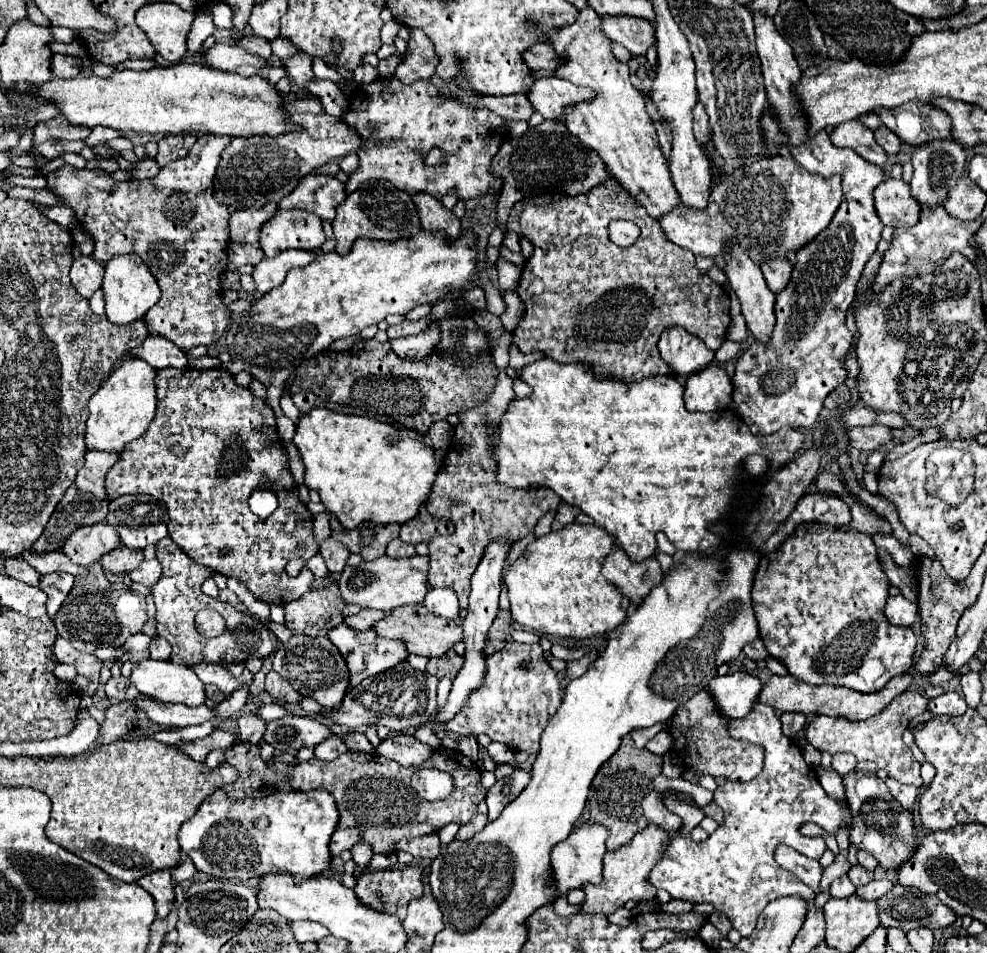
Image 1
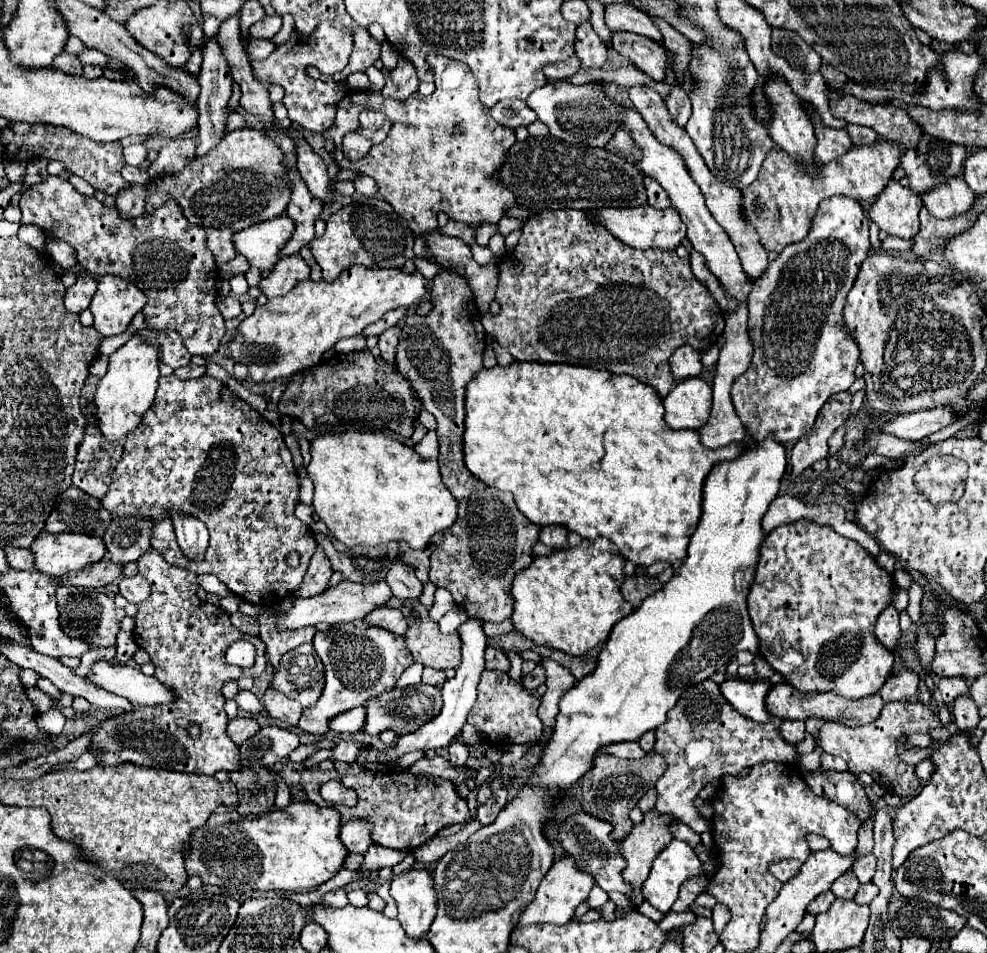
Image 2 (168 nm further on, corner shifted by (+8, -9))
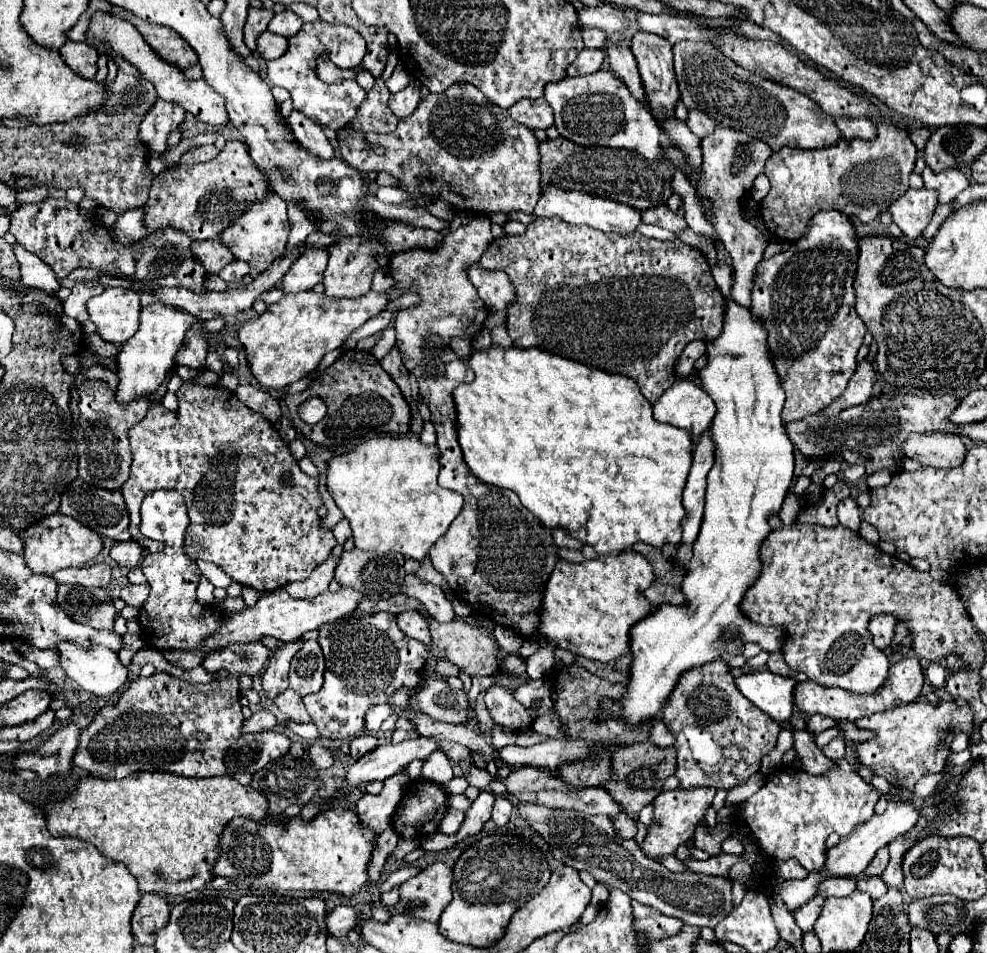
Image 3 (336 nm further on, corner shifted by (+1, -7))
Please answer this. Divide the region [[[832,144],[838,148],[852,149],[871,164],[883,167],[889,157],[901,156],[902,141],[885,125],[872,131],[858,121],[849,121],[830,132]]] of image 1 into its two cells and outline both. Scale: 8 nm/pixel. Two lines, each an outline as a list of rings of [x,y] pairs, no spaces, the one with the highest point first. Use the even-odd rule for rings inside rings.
[[[849,121],[835,127],[830,132],[832,144],[838,148],[852,149],[871,164],[883,167],[888,162],[888,154],[879,147],[874,131],[858,121]]]
[[[883,125],[874,131],[874,136],[879,147],[882,147],[889,157],[901,156],[902,141],[892,130],[887,129],[885,125]]]

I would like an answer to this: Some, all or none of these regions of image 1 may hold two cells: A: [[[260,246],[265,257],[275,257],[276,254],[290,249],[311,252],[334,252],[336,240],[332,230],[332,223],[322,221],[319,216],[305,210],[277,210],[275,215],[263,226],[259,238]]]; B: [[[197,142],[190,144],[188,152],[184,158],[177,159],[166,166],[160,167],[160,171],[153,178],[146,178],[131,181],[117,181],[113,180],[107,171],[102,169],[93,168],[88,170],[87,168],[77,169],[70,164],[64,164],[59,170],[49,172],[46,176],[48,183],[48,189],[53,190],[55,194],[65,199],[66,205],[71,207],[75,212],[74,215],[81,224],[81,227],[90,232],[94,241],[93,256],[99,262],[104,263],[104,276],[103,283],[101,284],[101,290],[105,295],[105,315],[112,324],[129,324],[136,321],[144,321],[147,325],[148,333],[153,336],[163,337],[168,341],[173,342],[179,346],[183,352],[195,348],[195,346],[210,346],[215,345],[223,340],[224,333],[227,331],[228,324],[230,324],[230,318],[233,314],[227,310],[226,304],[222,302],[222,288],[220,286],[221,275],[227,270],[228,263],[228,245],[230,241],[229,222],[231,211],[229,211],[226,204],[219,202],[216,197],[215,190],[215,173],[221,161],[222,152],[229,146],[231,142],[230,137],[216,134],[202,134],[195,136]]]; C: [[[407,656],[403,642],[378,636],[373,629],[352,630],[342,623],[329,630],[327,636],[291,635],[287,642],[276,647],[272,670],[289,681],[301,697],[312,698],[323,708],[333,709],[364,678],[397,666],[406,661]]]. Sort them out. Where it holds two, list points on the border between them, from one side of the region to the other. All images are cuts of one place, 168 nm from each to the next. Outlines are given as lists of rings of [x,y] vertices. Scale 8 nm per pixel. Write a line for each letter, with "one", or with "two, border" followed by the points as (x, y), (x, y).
A: two, border (322, 221), (321, 225), (325, 239), (319, 247), (319, 251)
B: two, border (103, 262), (126, 253), (136, 253), (145, 262), (156, 280), (160, 295), (142, 320)
C: two, border (327, 635), (346, 662), (350, 688)

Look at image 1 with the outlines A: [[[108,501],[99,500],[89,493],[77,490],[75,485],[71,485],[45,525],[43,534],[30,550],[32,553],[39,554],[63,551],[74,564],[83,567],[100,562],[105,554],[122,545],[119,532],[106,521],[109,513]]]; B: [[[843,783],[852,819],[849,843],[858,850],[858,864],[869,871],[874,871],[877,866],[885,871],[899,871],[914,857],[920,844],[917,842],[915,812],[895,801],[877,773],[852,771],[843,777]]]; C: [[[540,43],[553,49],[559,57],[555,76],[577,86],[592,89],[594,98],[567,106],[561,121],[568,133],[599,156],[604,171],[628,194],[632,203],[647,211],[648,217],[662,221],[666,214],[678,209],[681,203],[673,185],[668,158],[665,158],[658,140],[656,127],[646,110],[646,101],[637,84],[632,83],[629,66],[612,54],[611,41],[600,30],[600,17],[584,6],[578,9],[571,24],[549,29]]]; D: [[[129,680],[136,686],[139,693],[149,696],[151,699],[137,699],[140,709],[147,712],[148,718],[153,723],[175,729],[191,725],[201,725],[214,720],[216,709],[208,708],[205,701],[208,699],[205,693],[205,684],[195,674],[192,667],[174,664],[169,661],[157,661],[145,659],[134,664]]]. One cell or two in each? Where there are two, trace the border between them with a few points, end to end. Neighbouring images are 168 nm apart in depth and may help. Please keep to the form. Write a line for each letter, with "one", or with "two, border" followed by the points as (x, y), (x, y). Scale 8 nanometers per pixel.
A: two, border (105, 521), (79, 527), (64, 542), (62, 550)
B: two, border (858, 851), (864, 850), (870, 853), (877, 860), (878, 865)
C: one
D: two, border (150, 699), (164, 702), (179, 702), (191, 707), (204, 704)

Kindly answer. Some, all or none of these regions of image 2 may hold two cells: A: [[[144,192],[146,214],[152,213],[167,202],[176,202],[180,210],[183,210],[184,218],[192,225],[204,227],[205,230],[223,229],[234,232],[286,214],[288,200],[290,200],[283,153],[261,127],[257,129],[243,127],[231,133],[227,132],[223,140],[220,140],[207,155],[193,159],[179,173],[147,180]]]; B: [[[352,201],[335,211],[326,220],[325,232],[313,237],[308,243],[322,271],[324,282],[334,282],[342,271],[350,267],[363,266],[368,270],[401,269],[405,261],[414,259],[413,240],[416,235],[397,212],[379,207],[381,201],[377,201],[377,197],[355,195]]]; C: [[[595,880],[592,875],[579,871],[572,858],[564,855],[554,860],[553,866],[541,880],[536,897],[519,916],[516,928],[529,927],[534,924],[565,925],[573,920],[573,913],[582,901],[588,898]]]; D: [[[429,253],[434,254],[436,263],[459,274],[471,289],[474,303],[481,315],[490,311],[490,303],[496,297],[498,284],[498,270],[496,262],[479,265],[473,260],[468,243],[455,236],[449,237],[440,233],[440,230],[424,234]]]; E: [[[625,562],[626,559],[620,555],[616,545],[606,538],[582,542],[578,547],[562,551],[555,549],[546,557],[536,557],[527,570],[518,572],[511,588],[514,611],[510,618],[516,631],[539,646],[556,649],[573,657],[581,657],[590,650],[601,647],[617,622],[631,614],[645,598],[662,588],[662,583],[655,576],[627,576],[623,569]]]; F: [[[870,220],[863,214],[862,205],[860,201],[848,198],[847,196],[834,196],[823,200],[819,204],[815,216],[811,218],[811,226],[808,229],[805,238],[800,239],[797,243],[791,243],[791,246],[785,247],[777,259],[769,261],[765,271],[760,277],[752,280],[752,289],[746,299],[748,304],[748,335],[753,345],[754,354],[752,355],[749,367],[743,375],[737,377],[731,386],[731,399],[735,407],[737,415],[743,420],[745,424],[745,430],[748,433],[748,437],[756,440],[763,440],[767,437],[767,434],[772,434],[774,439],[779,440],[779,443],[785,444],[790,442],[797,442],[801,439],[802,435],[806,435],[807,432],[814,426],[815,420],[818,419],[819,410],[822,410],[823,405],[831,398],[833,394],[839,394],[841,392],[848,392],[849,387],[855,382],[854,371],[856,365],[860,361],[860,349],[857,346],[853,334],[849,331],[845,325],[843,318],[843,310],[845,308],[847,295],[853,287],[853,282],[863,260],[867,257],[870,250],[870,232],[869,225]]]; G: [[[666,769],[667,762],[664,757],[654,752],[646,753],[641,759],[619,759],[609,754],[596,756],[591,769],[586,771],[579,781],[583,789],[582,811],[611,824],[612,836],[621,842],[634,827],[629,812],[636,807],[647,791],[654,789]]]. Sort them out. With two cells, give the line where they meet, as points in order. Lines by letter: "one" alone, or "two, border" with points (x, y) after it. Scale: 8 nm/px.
A: one
B: one
C: one
D: one
E: two, border (628, 576), (620, 585), (620, 591), (633, 608)
F: one
G: one

